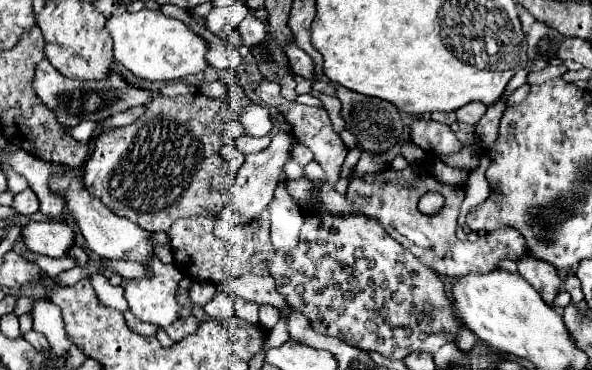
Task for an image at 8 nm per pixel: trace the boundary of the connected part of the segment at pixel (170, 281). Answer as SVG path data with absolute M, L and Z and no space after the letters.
M152 254L148 264L152 268L154 278L150 278L150 280L130 280L128 286L126 286L126 300L130 304L130 312L134 312L134 316L138 320L154 324L158 328L166 328L174 320L178 320L178 316L180 316L180 304L176 302L174 290L178 288L178 282L184 278L184 274L172 264L162 264L155 254Z

